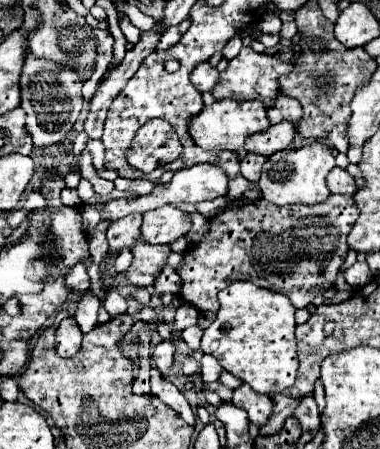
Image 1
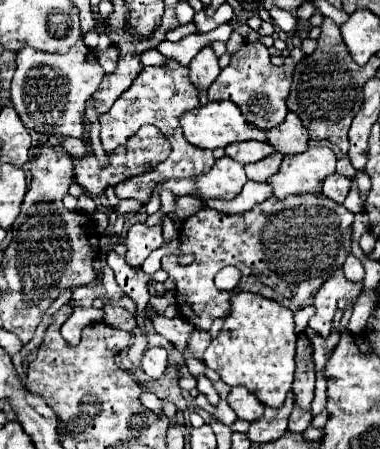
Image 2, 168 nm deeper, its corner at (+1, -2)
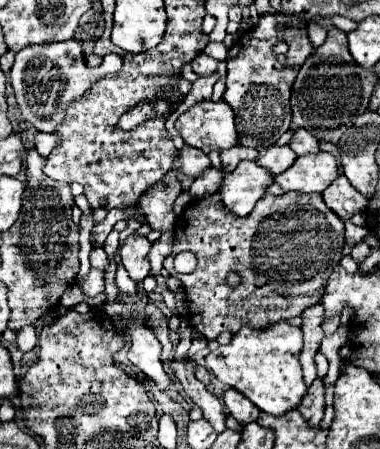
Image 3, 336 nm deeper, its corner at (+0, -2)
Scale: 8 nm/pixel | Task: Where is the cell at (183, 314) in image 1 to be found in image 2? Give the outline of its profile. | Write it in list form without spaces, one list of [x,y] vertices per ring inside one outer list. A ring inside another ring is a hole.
[[[151,348],[151,350],[147,350],[145,356],[143,356],[143,360],[141,360],[141,366],[147,372],[147,376],[161,378],[163,372],[165,372],[165,368],[167,368],[167,364],[169,364],[167,356],[169,354],[167,354],[165,348]]]

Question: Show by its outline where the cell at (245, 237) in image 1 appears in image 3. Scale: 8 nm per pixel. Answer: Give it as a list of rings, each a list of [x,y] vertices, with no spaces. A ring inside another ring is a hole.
[[[216,192],[202,198],[202,202],[194,202],[190,208],[186,208],[174,228],[172,254],[180,254],[184,250],[194,252],[198,258],[196,270],[190,274],[178,274],[172,266],[174,258],[168,258],[166,264],[170,266],[166,266],[166,270],[170,272],[170,276],[176,276],[184,286],[190,306],[190,326],[204,334],[206,340],[216,340],[226,330],[238,332],[242,326],[262,328],[266,324],[300,316],[308,306],[318,304],[334,266],[342,258],[342,248],[344,224],[332,210],[328,210],[318,192],[286,192],[282,196],[266,194],[262,200],[258,200],[254,212],[246,218],[234,216],[230,210],[226,210],[222,198]],[[230,272],[236,272],[240,276],[240,286],[226,286],[226,276]]]

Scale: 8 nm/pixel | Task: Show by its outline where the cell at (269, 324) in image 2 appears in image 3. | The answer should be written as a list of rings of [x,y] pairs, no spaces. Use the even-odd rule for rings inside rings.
[[[276,322],[268,330],[242,328],[238,334],[234,334],[230,344],[218,346],[214,352],[208,354],[206,368],[222,384],[242,392],[262,412],[282,416],[298,408],[308,390],[298,360],[300,352],[302,352],[302,330],[290,326],[288,322]]]

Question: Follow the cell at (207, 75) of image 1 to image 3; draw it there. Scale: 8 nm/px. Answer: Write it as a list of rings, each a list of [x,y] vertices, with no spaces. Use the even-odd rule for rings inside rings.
[[[198,54],[194,60],[192,60],[192,70],[198,74],[198,76],[210,76],[214,74],[218,66],[218,60],[210,58],[208,54]]]

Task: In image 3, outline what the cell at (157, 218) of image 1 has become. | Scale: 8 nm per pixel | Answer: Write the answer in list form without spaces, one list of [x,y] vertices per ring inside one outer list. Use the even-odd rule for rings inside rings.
[[[128,236],[126,242],[120,246],[120,262],[128,270],[128,276],[134,282],[142,282],[148,272],[150,272],[150,262],[148,262],[148,250],[150,242],[144,236]]]

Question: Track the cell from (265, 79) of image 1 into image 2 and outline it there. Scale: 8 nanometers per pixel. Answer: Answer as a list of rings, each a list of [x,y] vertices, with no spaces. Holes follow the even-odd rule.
[[[245,42],[231,56],[231,64],[225,70],[221,70],[217,80],[211,84],[211,88],[207,90],[207,96],[209,96],[209,100],[231,100],[231,102],[235,102],[243,110],[245,118],[253,120],[253,124],[259,126],[261,130],[277,126],[287,116],[287,104],[285,102],[289,96],[291,76],[293,76],[293,70],[303,56],[305,54],[301,52],[301,48],[297,48],[297,54],[291,52],[291,56],[287,56],[281,66],[275,66],[275,64],[271,64],[269,52],[261,42]]]

